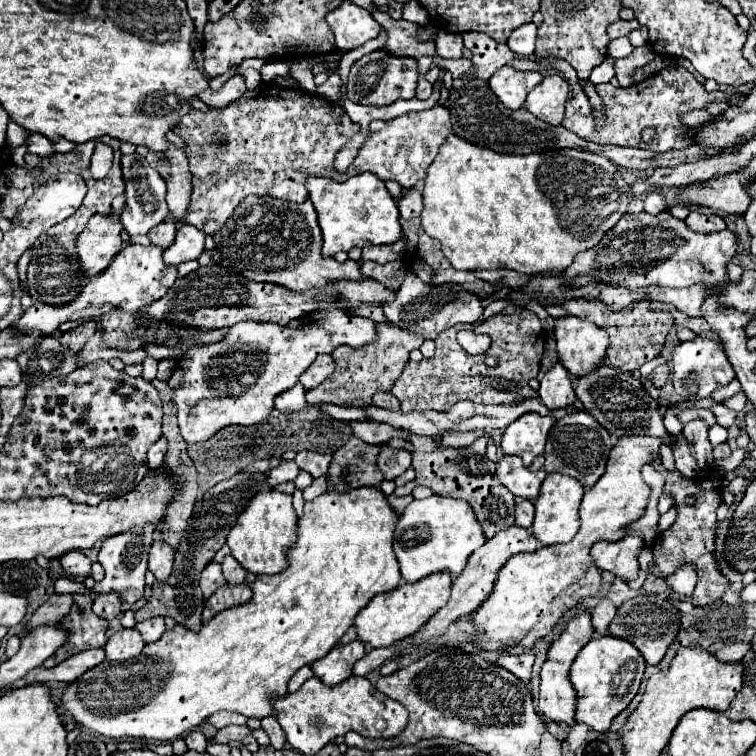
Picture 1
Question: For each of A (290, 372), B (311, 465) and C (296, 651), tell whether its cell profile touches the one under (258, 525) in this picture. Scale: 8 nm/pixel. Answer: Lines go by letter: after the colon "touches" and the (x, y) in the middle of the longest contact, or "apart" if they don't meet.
A: apart
B: apart
C: touches (287, 553)

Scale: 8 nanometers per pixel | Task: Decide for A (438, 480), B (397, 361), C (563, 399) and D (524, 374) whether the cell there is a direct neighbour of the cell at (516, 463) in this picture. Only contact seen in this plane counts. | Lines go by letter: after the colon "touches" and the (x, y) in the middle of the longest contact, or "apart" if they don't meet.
A: touches (502, 483)
B: apart
C: apart
D: apart

